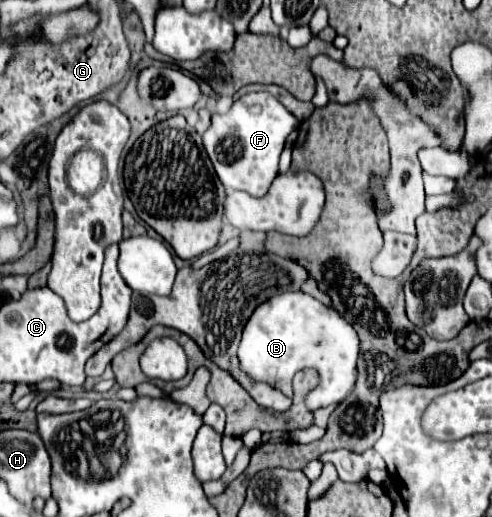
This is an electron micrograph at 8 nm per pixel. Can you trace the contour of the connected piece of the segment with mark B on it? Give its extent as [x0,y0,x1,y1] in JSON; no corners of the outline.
[239,292,359,410]

